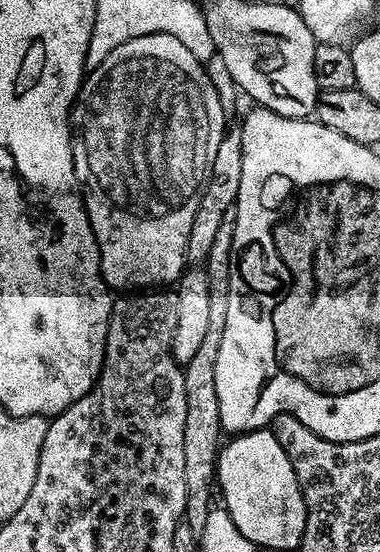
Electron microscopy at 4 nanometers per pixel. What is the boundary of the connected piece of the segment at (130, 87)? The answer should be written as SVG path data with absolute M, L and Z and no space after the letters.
M166 33L134 37L109 52L99 64L93 66L84 76L80 92L76 94L76 102L70 112L70 130L72 132L72 160L74 173L82 196L84 211L88 214L88 224L96 238L96 247L100 250L100 276L109 288L128 287L124 289L160 289L163 283L175 284L186 270L188 254L188 238L190 225L194 225L194 213L200 204L200 193L214 161L214 153L218 153L218 141L222 141L226 130L226 114L219 101L219 93L207 78L196 76L202 63L182 45L176 37Z

